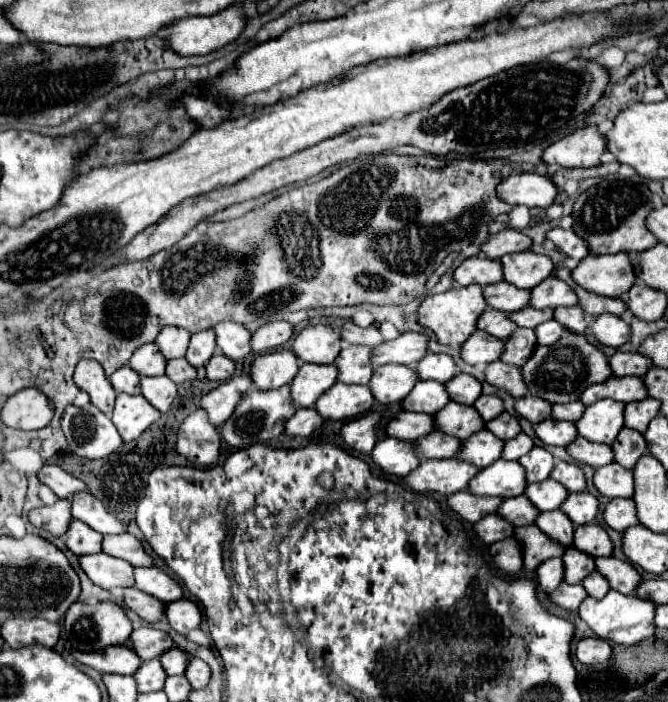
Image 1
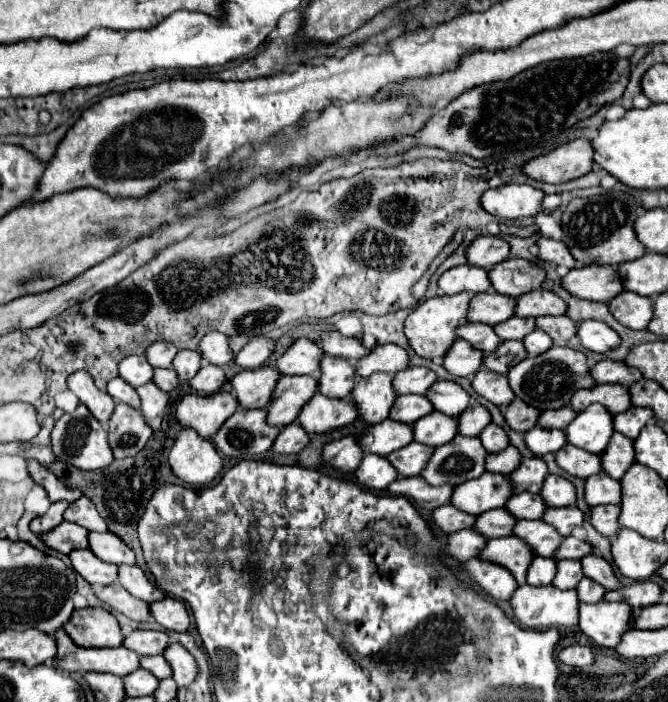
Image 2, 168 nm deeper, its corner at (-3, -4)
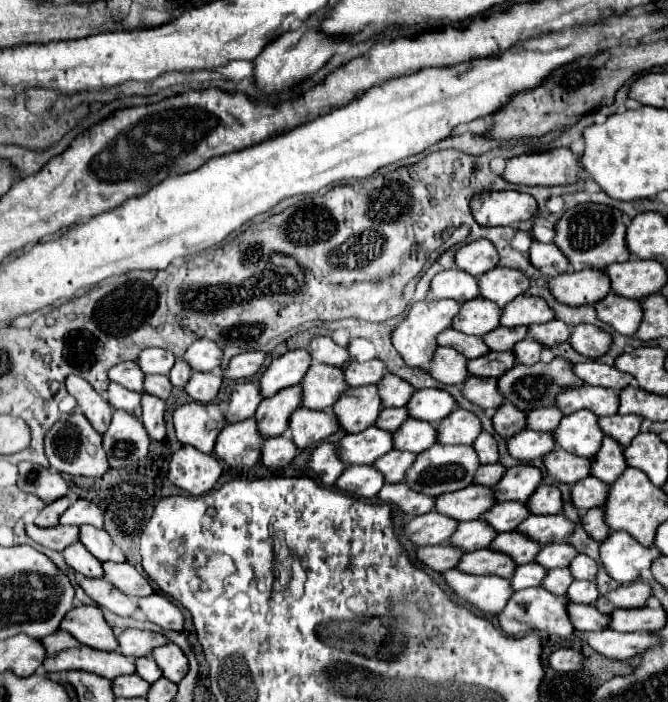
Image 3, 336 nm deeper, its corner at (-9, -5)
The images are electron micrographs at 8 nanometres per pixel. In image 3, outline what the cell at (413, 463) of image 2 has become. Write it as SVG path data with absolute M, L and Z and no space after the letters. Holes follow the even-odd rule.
M390 450L390 454L384 454L372 466L384 476L386 482L396 484L396 482L402 482L402 474L406 474L406 470L408 470L410 462L414 462L414 458L416 458L414 454Z

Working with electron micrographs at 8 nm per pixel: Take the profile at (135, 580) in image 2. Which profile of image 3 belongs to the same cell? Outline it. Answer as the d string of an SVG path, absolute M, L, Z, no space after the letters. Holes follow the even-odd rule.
M102 562L104 568L104 578L114 584L120 592L124 592L126 596L146 596L152 594L152 586L148 584L148 580L128 562L116 564L116 562Z

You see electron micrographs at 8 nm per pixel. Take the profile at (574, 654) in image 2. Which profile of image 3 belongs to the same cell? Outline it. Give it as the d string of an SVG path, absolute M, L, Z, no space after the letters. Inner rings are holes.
M558 648L550 654L546 664L556 672L572 672L582 666L582 652L574 648Z

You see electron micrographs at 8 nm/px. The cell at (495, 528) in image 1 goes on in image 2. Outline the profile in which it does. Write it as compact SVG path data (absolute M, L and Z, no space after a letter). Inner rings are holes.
M462 529L456 533L448 535L448 543L446 543L446 551L456 557L460 563L478 557L480 551L486 547L488 539L482 533L476 533L474 529Z

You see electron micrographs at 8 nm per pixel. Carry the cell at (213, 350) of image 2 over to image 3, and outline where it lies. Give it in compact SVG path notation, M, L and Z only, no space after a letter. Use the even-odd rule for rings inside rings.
M202 338L202 340L196 340L182 354L180 360L184 360L194 372L218 372L220 360L222 360L222 348L216 342Z

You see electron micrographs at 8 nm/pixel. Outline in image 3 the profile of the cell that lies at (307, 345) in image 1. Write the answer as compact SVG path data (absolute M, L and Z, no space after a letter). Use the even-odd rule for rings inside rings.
M290 350L280 358L274 358L258 380L260 394L264 398L270 398L278 390L298 384L302 380L302 374L306 374L306 366L310 364L312 358L310 354L306 354L306 350Z

